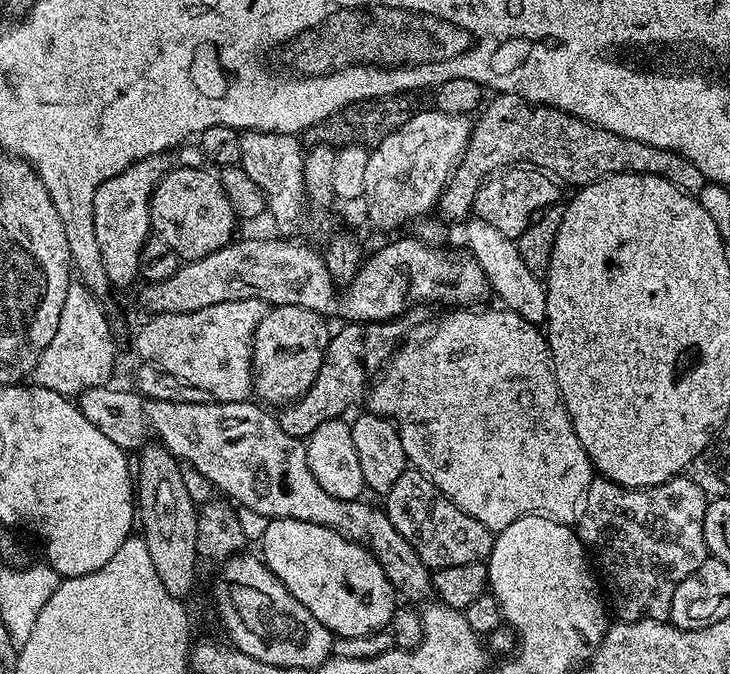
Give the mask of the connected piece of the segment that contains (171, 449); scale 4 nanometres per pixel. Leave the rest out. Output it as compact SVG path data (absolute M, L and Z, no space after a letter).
M112 387L88 388L85 392L79 393L78 407L87 420L94 422L94 426L98 426L98 430L102 430L102 434L106 434L110 442L114 442L114 446L125 450L131 450L131 448L139 450L149 443L151 436L148 435L153 432L156 435L153 437L164 445L168 453L175 456L177 460L196 467L198 473L209 480L217 493L225 492L220 494L227 497L229 501L242 507L250 507L258 514L274 520L301 520L314 522L318 526L326 526L342 534L346 539L354 541L355 544L365 545L372 557L384 567L386 578L392 583L393 589L405 601L424 602L433 595L432 572L424 565L422 558L418 558L414 546L410 546L410 542L406 542L406 538L402 538L402 534L394 530L388 513L383 507L371 508L370 505L364 504L363 499L339 500L326 494L326 490L318 486L308 465L308 449L305 441L286 434L286 430L282 430L279 419L273 413L271 416L268 413L271 411L267 407L251 399L238 402L217 400L211 404L150 400L135 390L127 392L124 388Z

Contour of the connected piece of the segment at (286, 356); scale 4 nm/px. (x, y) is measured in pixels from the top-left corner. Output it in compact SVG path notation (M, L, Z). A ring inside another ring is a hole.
M272 306L265 311L252 339L252 386L257 401L283 406L311 390L328 349L328 324L319 312L302 306Z

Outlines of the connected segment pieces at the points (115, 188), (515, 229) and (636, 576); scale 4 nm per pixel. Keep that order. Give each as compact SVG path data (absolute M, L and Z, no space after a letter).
M147 156L134 162L126 170L114 174L98 186L92 199L92 221L94 234L98 238L98 250L102 252L102 266L106 266L109 285L137 283L140 274L142 246L148 240L152 219L148 211L152 201L152 190L170 171L169 157Z
M512 166L499 174L493 174L481 184L474 205L475 219L488 222L494 230L500 230L512 240L526 230L534 217L544 209L553 207L560 196L561 185L549 173L531 166Z
M684 474L652 488L623 488L605 478L594 478L590 482L584 513L580 515L578 535L602 577L602 588L610 601L611 611L616 611L621 621L668 620L674 590L678 590L678 586L682 586L682 582L686 582L686 578L690 578L690 574L694 574L694 570L709 559L704 537L708 502L709 497Z

